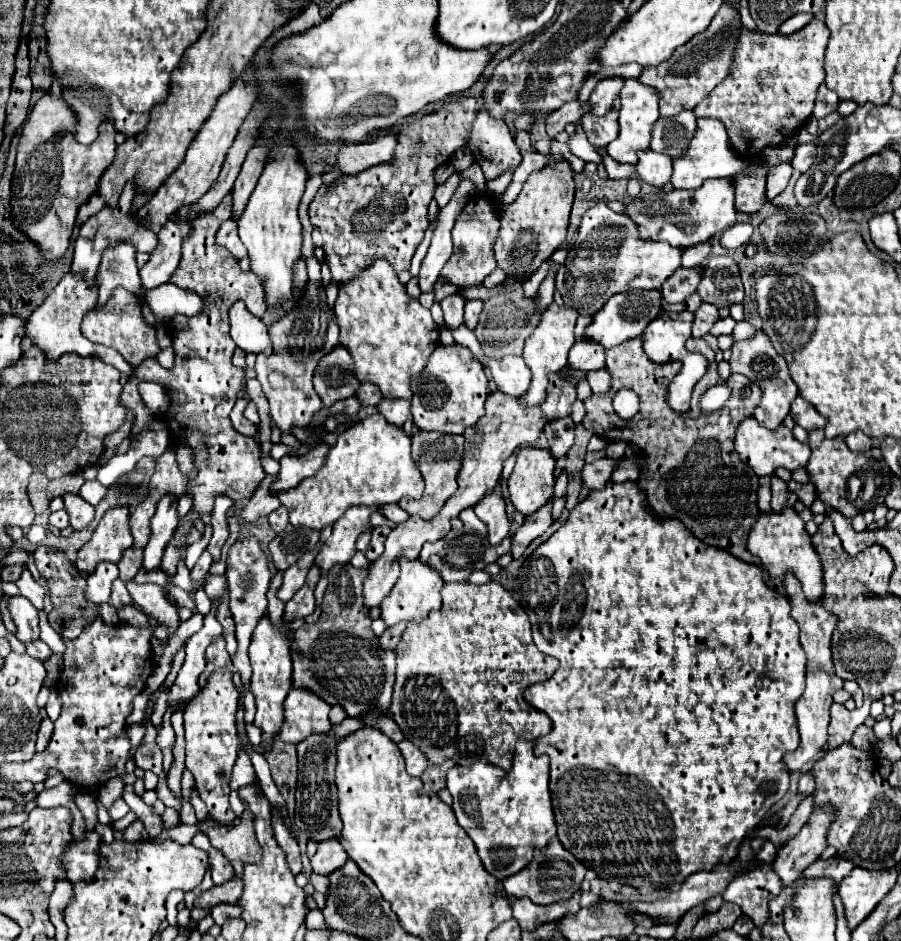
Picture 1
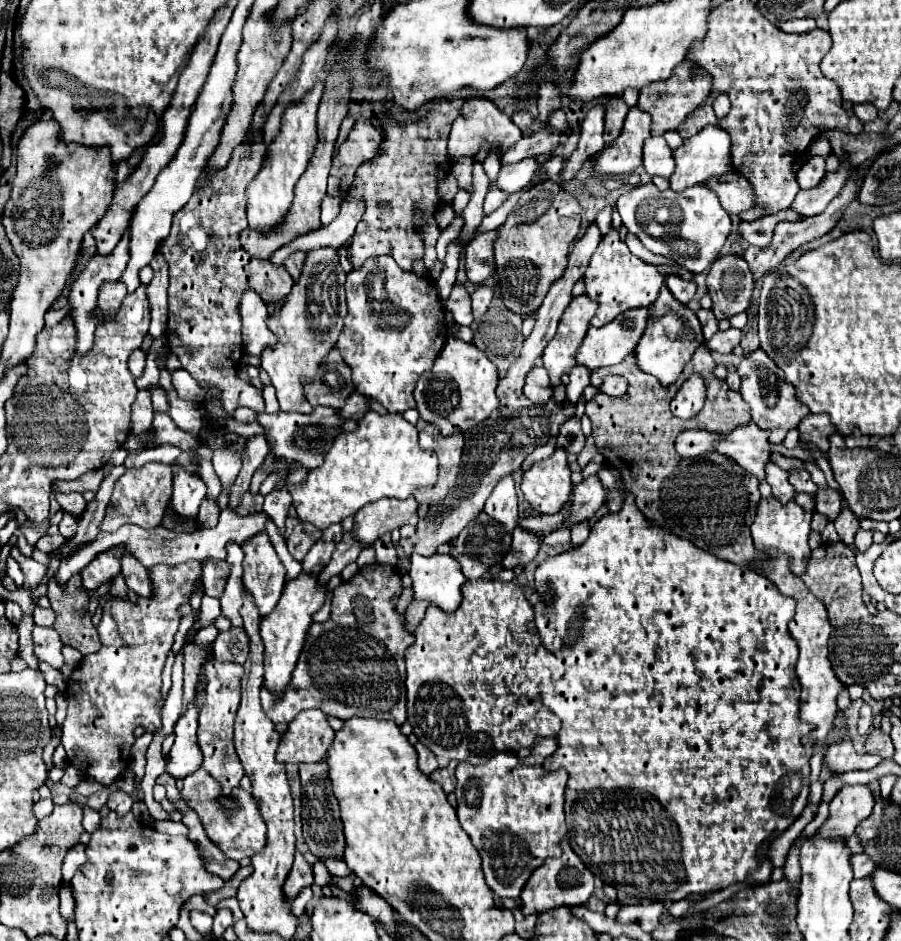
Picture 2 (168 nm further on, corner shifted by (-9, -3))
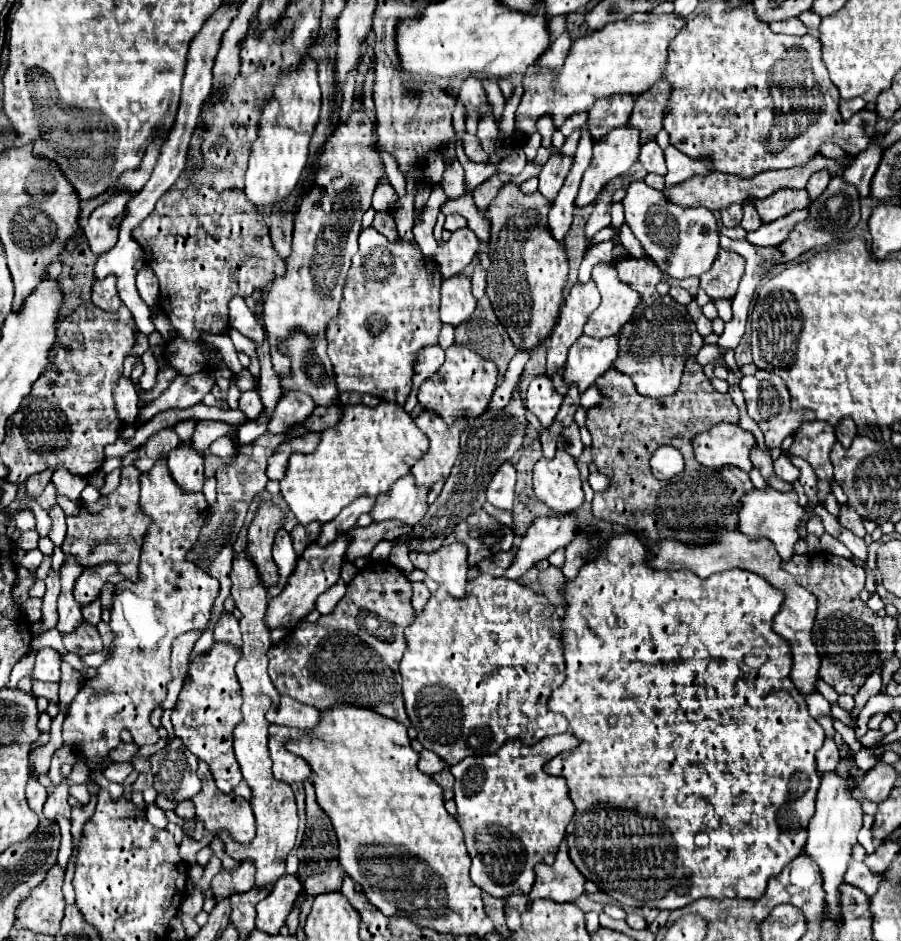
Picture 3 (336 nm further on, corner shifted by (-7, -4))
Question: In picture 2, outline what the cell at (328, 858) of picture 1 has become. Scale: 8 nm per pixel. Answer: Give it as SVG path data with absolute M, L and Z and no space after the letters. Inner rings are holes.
M314 863L314 885L324 887L324 885L330 883L330 877L332 875L328 873L328 869L326 869L324 863Z

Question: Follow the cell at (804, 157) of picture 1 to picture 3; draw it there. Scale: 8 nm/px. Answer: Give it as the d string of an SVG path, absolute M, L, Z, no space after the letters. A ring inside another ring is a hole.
M820 170L820 172L814 172L814 174L810 176L808 186L806 186L806 192L810 194L810 200L816 200L816 198L824 192L824 188L826 188L828 180L830 180L828 170Z

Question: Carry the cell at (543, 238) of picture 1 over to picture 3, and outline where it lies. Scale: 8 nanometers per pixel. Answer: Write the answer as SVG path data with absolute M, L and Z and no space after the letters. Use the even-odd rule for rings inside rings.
M506 184L488 208L492 232L486 294L516 348L538 346L552 332L562 304L568 258L564 242L552 240L552 232L548 232L550 206L552 202L538 192L522 194L518 186Z

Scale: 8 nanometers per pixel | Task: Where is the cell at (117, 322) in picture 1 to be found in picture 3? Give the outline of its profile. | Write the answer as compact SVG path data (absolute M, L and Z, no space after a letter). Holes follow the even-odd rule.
M108 276L100 282L94 282L92 286L92 302L106 310L106 312L116 312L120 308L120 298L118 298L118 290L116 290L116 278Z

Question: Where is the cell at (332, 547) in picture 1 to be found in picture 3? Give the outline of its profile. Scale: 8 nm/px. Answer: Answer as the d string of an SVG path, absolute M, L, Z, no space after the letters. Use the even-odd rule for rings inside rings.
M408 474L400 478L384 496L376 498L376 504L370 516L374 522L400 520L408 526L414 526L422 520L422 516L428 510L426 494L428 490L416 488L412 474Z

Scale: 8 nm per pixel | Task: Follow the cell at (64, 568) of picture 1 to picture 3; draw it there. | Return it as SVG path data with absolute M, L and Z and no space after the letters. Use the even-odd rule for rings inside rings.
M84 622L76 628L76 632L62 634L62 642L68 652L78 654L78 656L90 654L90 652L100 652L100 648L104 648L96 626L84 624Z

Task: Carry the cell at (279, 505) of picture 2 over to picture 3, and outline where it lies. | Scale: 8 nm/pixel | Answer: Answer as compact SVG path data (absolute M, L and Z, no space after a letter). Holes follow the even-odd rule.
M280 528L280 530L276 532L272 556L274 556L274 562L276 562L278 568L280 568L280 576L282 576L280 582L278 582L274 588L268 590L272 596L276 596L276 594L280 594L280 590L284 588L284 584L286 584L288 576L292 574L292 570L294 570L294 566L296 566L296 560L298 560L296 552L294 552L294 548L292 548L292 538L290 538L290 534L288 534L284 528Z

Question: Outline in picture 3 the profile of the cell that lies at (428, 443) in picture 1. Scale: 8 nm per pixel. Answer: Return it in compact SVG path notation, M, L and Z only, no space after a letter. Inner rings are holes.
M424 410L416 418L416 426L428 436L430 450L422 460L408 458L406 462L410 464L416 486L432 488L438 480L450 476L450 468L458 458L460 432L466 428L466 422L458 420L452 428L448 428L438 414Z

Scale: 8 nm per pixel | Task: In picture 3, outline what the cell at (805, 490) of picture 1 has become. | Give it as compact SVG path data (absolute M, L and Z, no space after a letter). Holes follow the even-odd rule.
M780 456L780 458L774 462L774 470L776 470L776 474L778 474L784 482L796 482L796 480L800 478L800 470L798 470L796 466L792 466L790 460L784 458L784 456Z

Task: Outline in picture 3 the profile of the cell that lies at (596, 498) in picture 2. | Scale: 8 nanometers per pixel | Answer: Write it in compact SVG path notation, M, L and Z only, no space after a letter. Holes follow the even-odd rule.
M574 512L568 516L536 518L518 544L516 558L504 576L518 580L538 560L548 558L556 548L566 548L578 534L578 518Z

